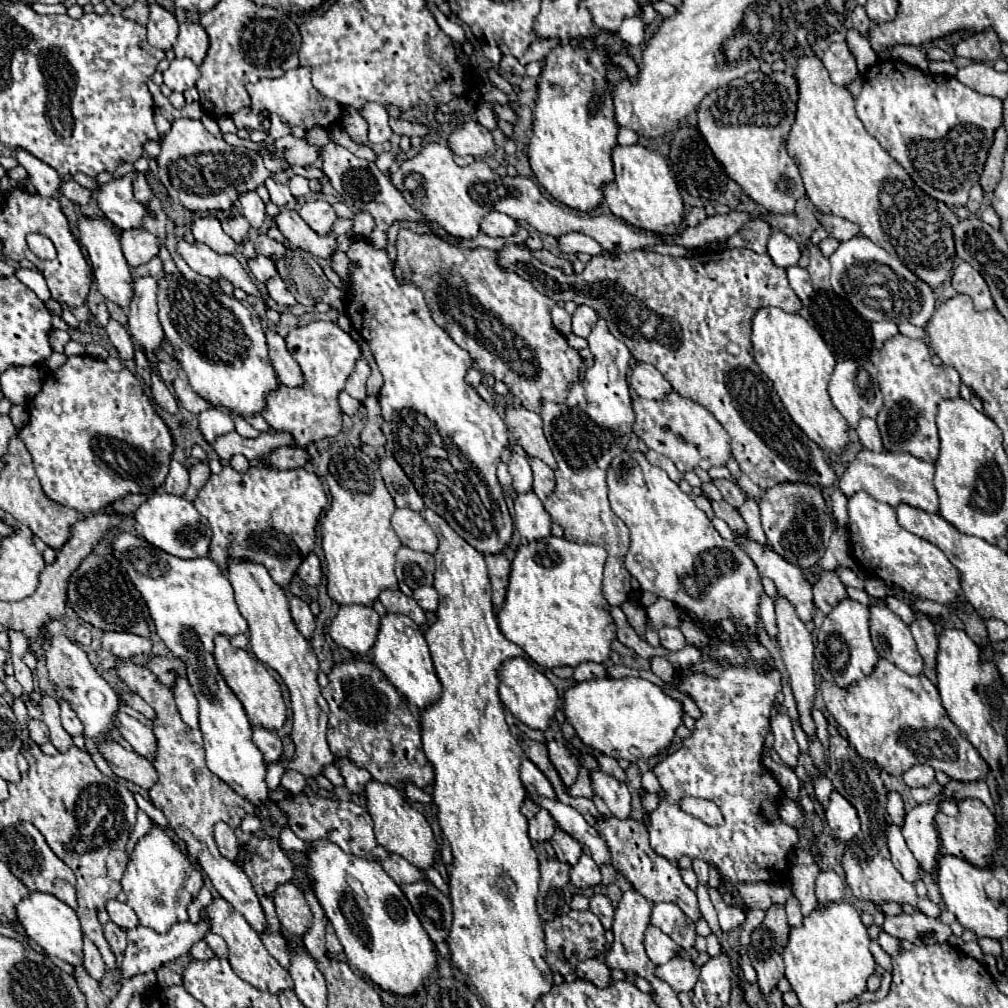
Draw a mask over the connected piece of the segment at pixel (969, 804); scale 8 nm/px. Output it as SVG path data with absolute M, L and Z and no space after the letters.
M978 799L960 801L960 815L958 817L946 817L944 813L938 813L936 827L938 827L942 847L946 849L948 855L956 855L960 859L970 861L972 865L978 865L978 867L992 863L992 855L996 851L996 841L994 841L996 819L994 819L994 813L982 801L978 801Z

